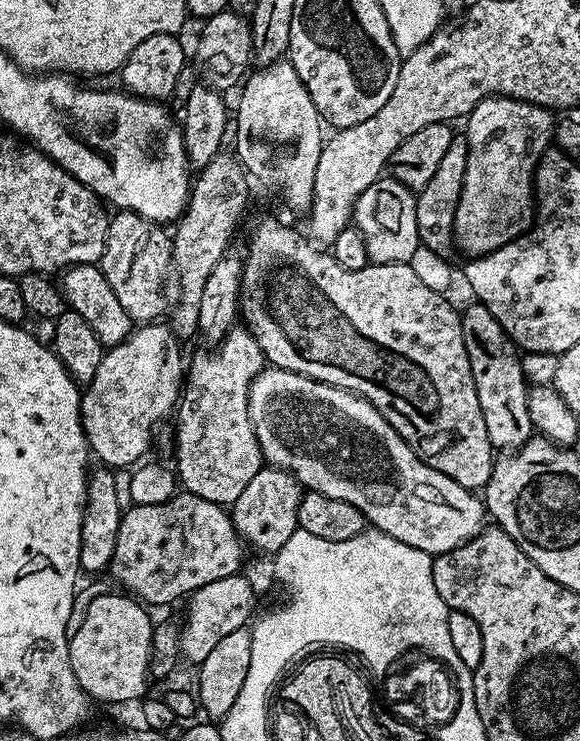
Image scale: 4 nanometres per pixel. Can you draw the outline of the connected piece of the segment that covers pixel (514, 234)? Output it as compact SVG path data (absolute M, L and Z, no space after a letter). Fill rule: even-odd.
M509 96L486 97L466 118L468 133L468 157L466 174L460 187L460 201L456 207L456 221L452 223L454 244L465 252L465 257L485 256L488 252L506 246L512 240L524 235L534 223L534 185L536 167L542 154L553 143L554 119L549 109L531 104L525 100L515 100Z

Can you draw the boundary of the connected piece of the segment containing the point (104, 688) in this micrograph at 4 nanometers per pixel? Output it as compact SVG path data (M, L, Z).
M116 592L96 596L85 606L84 617L80 625L78 620L68 641L70 666L74 670L74 678L78 678L78 686L86 690L89 700L101 700L104 704L139 701L150 685L148 667L154 620L148 617L149 609L141 601Z

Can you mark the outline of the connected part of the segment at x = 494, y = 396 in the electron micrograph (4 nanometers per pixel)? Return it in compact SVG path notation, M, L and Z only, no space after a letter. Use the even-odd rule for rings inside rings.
M472 302L468 309L463 309L460 325L470 358L470 374L474 374L474 390L478 390L478 406L482 406L486 434L493 449L519 450L533 439L534 429L528 409L530 385L524 378L517 349L502 330L498 318L482 303Z

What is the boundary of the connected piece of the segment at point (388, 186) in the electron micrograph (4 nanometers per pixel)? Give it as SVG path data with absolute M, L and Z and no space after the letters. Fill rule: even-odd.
M381 178L366 190L362 190L362 194L356 199L356 205L352 207L350 220L362 234L366 242L366 254L373 264L406 264L415 261L416 251L421 251L422 245L416 221L416 196L406 186L402 186L402 182Z

